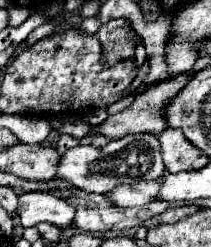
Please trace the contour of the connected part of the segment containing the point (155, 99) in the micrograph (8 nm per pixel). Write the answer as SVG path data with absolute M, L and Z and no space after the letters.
M177 75L165 83L153 85L147 91L139 93L127 109L123 109L117 115L109 115L101 125L95 125L89 129L89 135L103 135L109 141L121 139L125 135L137 135L137 133L163 133L165 119L161 117L161 107L175 97L181 87L185 87L189 75Z

